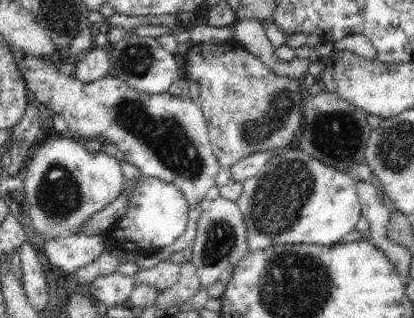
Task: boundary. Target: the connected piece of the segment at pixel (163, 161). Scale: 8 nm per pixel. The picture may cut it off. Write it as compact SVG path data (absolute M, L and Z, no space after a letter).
M27 54L18 62L18 70L22 72L22 80L26 81L31 100L45 105L53 111L52 114L62 115L71 137L78 135L74 138L98 138L118 146L124 153L125 161L134 165L142 177L157 178L180 189L190 208L200 203L208 190L217 185L216 179L221 166L211 149L207 119L193 94L182 98L175 90L161 94L140 92L110 73L90 83L82 82L74 76L60 73L59 60L56 57L34 57Z

